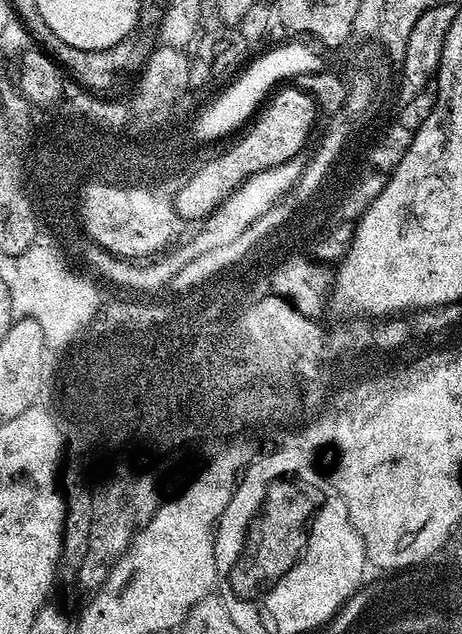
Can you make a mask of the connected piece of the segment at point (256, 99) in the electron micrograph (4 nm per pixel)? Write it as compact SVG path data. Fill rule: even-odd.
M303 41L284 42L277 52L268 52L265 55L258 56L254 66L247 70L248 74L245 74L236 86L232 86L220 100L212 102L209 109L198 113L192 129L192 140L201 141L208 140L208 138L217 138L218 141L221 141L229 137L228 134L240 126L242 128L257 113L261 104L281 82L289 81L286 79L302 74L315 75L318 73L319 57L312 52L307 43L303 42L302 44L300 42Z

